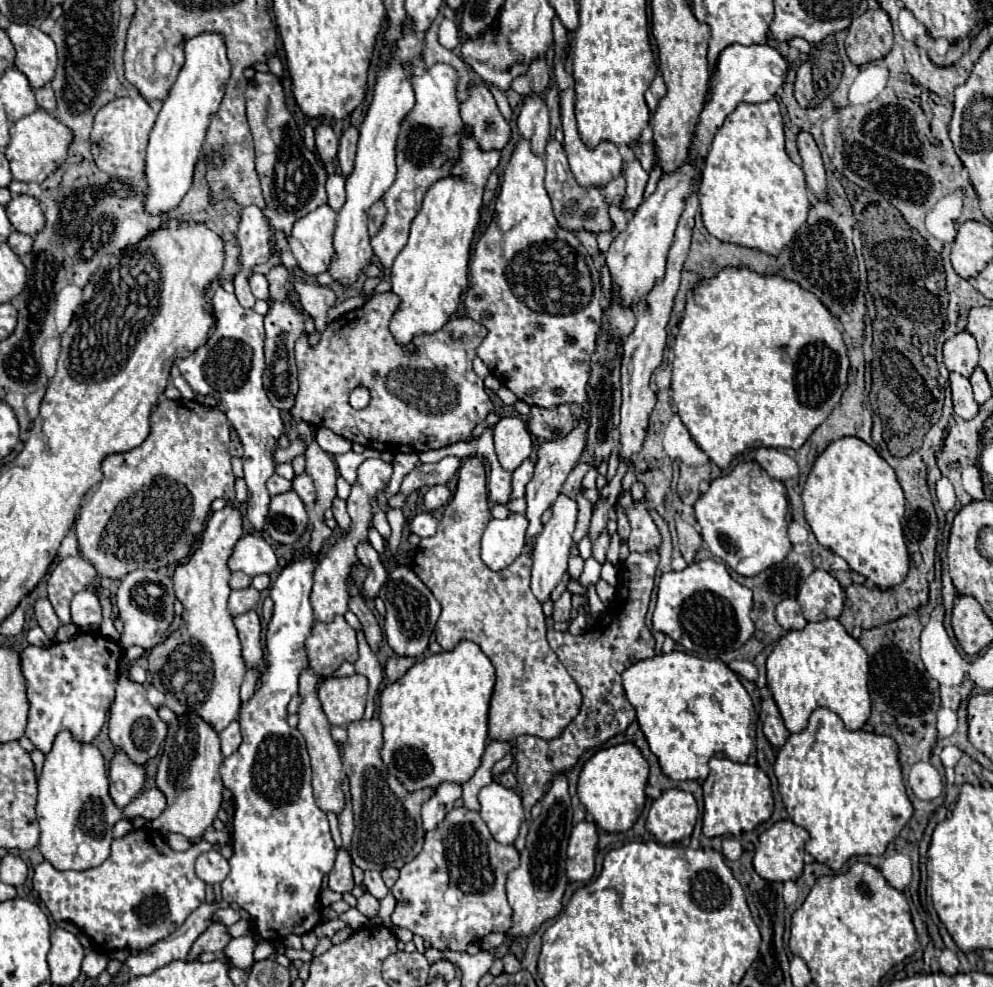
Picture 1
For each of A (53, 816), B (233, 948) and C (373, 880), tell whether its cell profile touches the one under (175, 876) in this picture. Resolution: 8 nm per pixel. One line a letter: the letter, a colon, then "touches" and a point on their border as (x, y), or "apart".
A: touches (85, 868)
B: apart
C: apart

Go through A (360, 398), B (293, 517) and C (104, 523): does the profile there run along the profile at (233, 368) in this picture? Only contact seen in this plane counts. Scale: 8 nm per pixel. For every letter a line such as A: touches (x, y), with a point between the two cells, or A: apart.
A: apart
B: touches (267, 512)
C: touches (226, 416)

